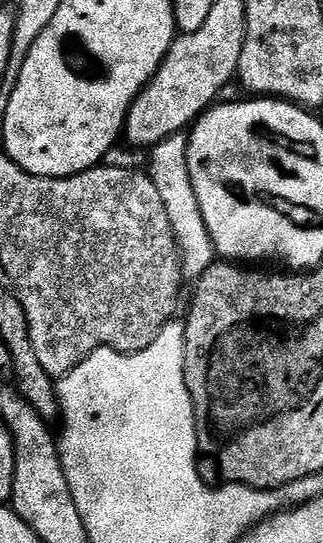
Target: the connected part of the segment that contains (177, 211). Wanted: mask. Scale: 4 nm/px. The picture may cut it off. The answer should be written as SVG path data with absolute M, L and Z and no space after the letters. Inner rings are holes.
M188 134L172 135L155 144L148 152L149 180L155 185L157 198L163 201L167 209L167 221L171 221L173 236L177 248L181 250L181 269L186 276L200 277L215 261L215 252L211 233L207 233L207 225L203 221L203 213L199 209L199 197L195 197L195 185L191 185L191 173L187 165Z

